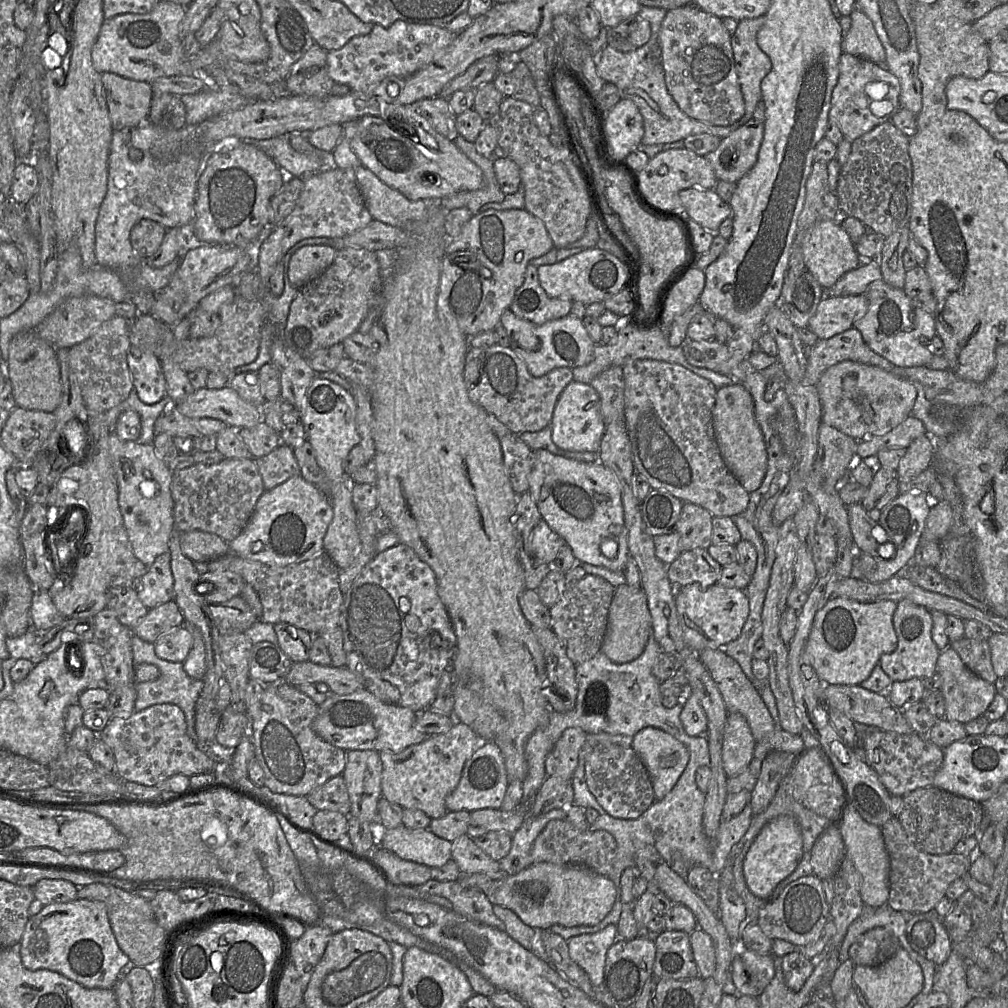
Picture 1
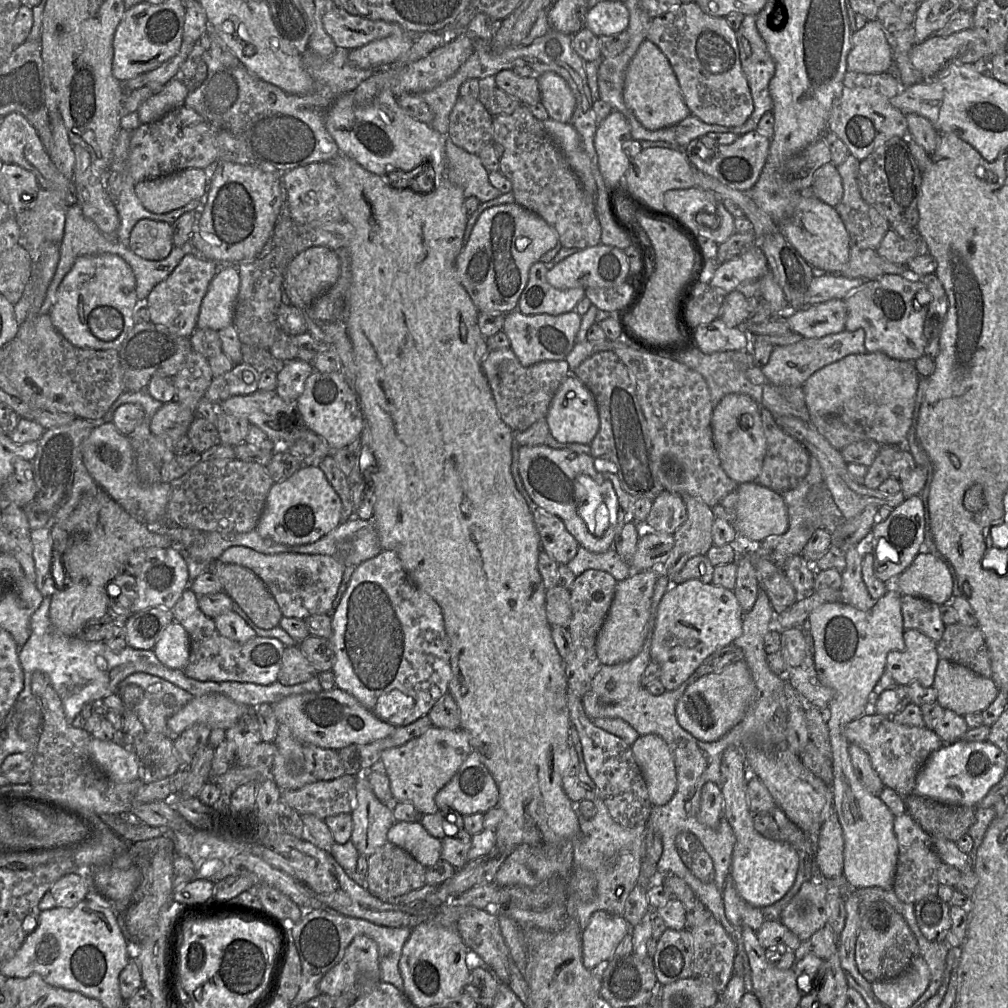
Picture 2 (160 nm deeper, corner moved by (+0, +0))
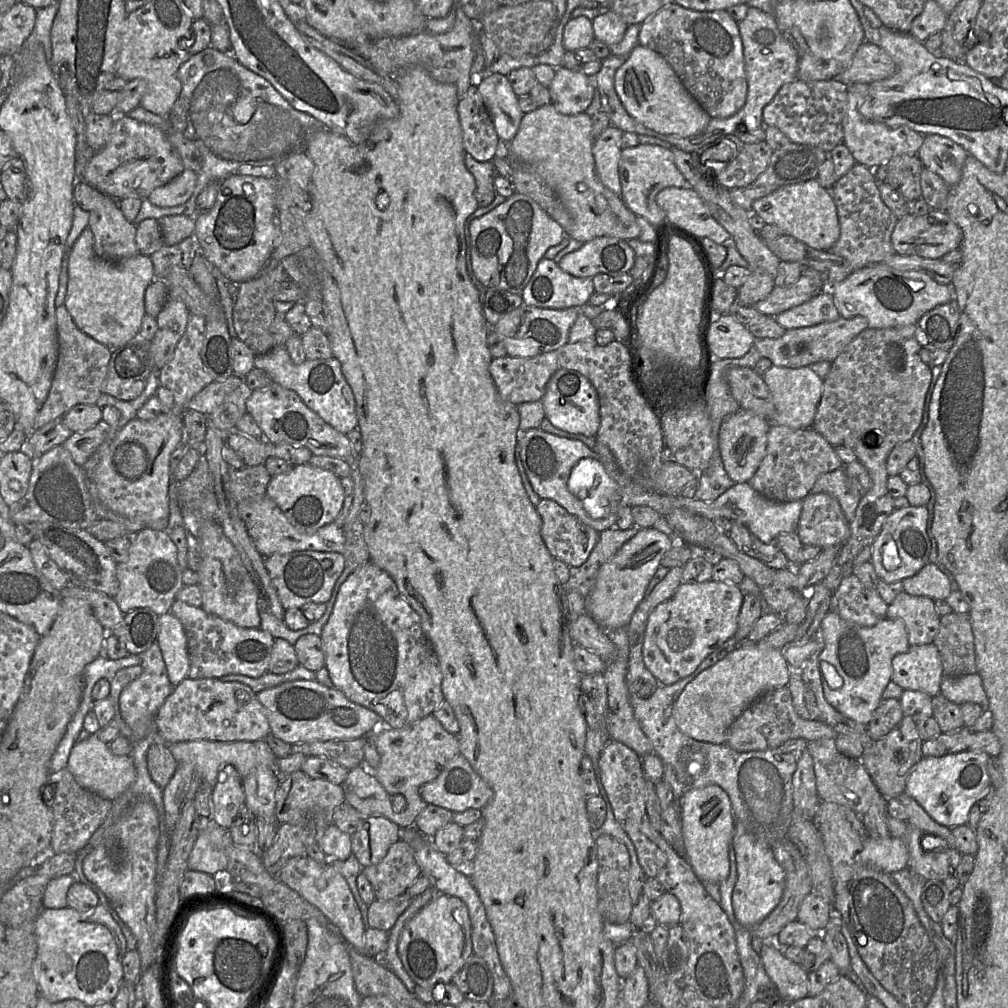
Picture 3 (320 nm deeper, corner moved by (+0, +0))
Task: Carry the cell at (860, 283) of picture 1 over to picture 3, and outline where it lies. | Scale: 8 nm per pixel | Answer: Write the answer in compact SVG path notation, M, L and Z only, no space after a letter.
M802 274L795 283L789 286L774 286L769 295L755 303L753 307L763 315L775 317L810 300L823 289L826 289L826 282L822 280L822 275L804 276Z

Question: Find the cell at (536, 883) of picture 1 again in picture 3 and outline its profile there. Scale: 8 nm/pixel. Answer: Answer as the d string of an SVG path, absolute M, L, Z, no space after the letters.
M438 893L414 917L406 922L398 942L398 955L404 969L415 984L434 987L437 983L449 983L473 954L471 921L467 905L453 895Z

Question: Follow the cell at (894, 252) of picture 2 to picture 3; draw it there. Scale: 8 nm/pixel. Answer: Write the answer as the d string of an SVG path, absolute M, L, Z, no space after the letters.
M930 210L925 215L907 213L901 217L892 232L891 244L896 254L916 255L922 258L941 258L953 249L959 248L963 239L961 228L945 211Z

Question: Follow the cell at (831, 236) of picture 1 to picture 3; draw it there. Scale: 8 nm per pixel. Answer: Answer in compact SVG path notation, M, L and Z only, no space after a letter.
M817 178L806 182L786 185L752 204L751 213L761 217L765 223L775 225L816 250L830 250L840 237L837 208L831 191L822 187Z

